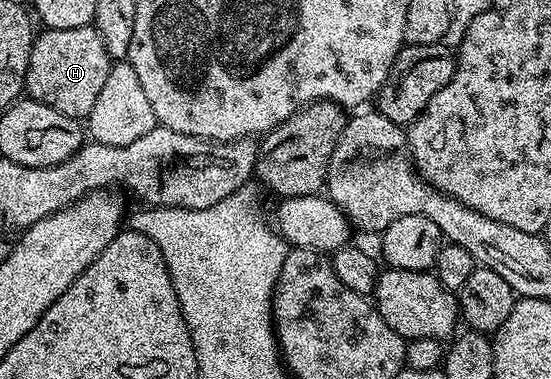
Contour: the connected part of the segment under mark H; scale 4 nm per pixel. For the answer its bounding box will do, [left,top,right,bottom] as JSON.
[26,24,113,118]

